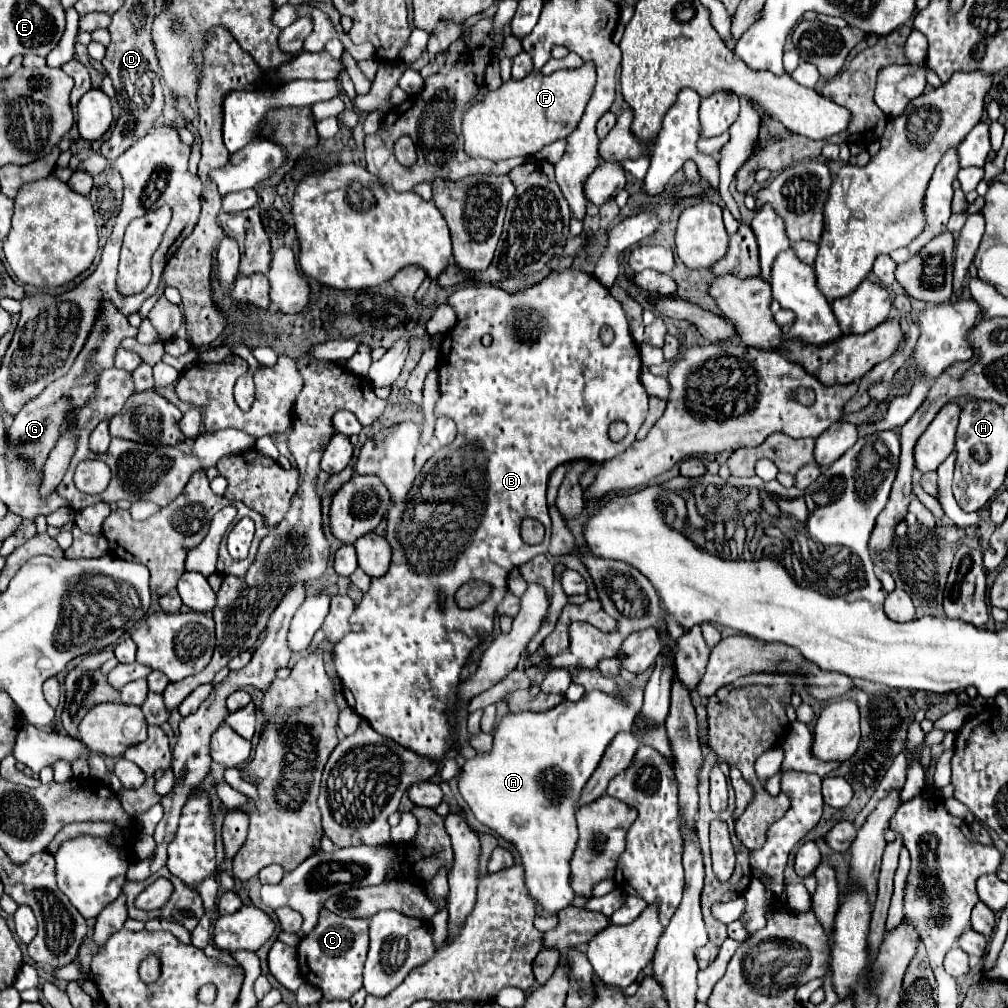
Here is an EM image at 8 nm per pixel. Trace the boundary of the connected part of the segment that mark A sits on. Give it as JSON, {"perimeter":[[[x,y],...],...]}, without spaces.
{"perimeter":[[[626,687],[618,695],[604,691],[590,691],[580,701],[566,701],[558,707],[542,713],[524,711],[518,715],[506,715],[496,731],[492,751],[486,755],[476,755],[468,759],[460,773],[460,793],[470,805],[476,819],[490,827],[496,835],[512,841],[522,857],[526,869],[526,889],[530,897],[550,915],[558,913],[564,907],[570,907],[574,901],[574,889],[570,885],[570,857],[576,847],[576,801],[600,763],[608,743],[618,733],[628,733],[634,725],[634,719],[644,703],[642,687]]]}

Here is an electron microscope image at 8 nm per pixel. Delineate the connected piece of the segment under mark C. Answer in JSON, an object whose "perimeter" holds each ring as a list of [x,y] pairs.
{"perimeter":[[[322,909],[318,925],[302,937],[298,953],[298,965],[304,981],[318,987],[324,999],[350,999],[362,987],[362,967],[368,953],[368,923],[366,919],[344,919]]]}

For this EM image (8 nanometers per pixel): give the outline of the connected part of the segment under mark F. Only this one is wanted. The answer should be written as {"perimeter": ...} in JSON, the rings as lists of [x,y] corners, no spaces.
{"perimeter":[[[594,63],[576,69],[558,69],[552,75],[530,73],[520,81],[506,81],[496,91],[488,91],[484,99],[464,113],[464,151],[470,157],[502,161],[510,157],[528,157],[542,147],[568,137],[580,123],[584,109],[596,85]]]}

